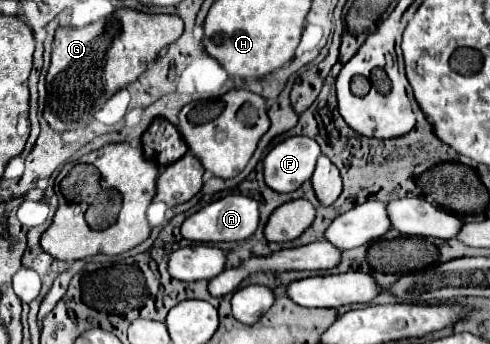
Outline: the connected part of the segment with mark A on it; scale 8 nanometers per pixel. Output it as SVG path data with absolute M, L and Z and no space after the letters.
M227 195L219 201L209 203L201 211L189 215L181 225L181 235L189 241L199 243L221 243L221 241L243 241L249 239L259 227L259 203L245 195Z

